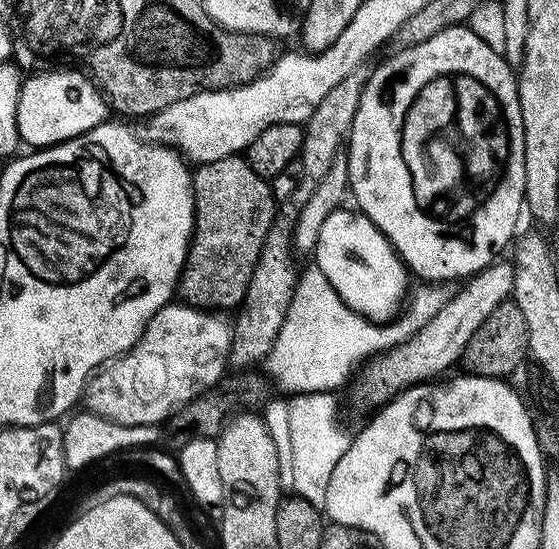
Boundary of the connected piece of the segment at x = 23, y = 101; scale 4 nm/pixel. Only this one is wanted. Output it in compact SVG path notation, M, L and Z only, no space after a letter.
M51 69L23 78L16 105L16 129L27 148L41 149L67 143L107 122L108 100L89 75L78 69Z

